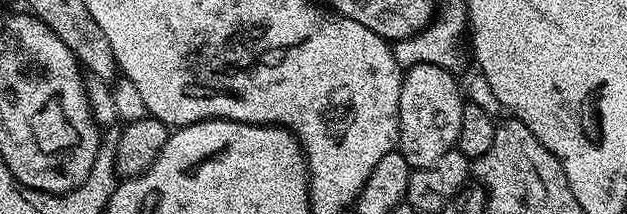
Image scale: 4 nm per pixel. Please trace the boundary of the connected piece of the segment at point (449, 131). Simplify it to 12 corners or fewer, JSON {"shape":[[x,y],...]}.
{"shape":[[441,66],[403,72],[397,151],[411,170],[458,145],[465,96]]}

